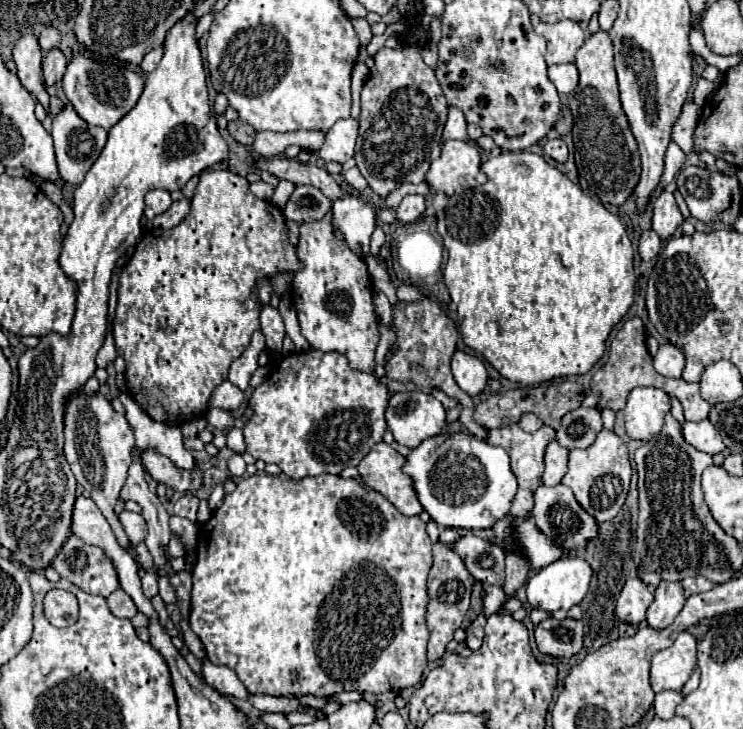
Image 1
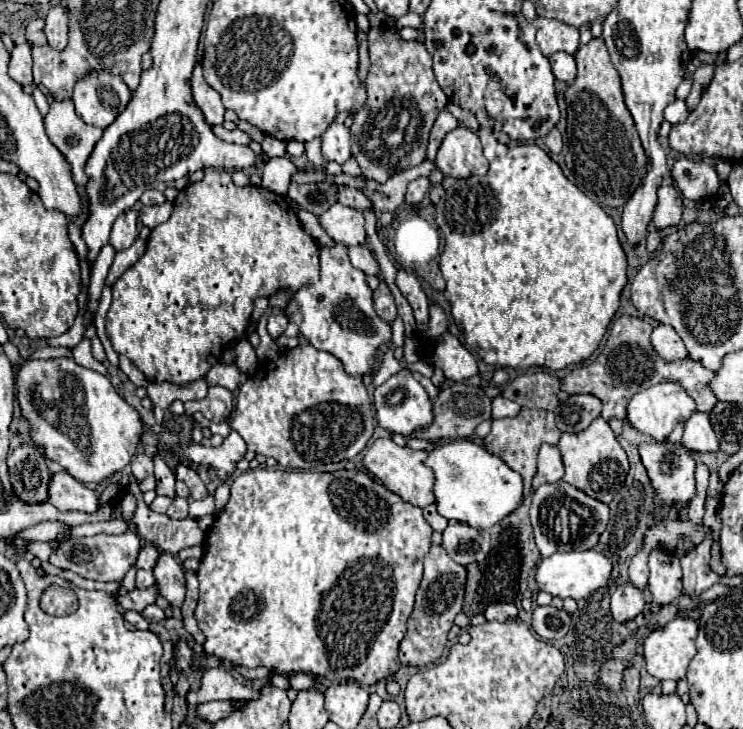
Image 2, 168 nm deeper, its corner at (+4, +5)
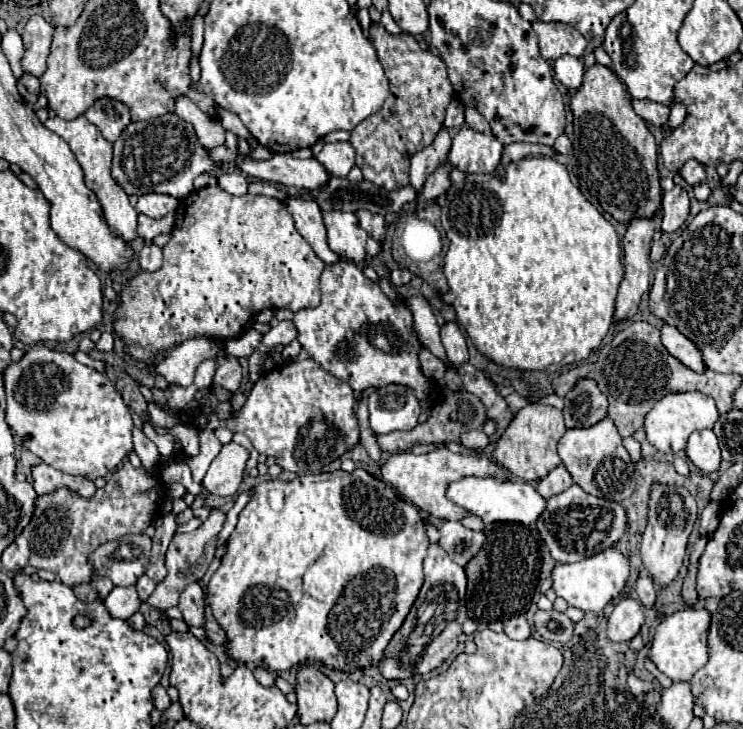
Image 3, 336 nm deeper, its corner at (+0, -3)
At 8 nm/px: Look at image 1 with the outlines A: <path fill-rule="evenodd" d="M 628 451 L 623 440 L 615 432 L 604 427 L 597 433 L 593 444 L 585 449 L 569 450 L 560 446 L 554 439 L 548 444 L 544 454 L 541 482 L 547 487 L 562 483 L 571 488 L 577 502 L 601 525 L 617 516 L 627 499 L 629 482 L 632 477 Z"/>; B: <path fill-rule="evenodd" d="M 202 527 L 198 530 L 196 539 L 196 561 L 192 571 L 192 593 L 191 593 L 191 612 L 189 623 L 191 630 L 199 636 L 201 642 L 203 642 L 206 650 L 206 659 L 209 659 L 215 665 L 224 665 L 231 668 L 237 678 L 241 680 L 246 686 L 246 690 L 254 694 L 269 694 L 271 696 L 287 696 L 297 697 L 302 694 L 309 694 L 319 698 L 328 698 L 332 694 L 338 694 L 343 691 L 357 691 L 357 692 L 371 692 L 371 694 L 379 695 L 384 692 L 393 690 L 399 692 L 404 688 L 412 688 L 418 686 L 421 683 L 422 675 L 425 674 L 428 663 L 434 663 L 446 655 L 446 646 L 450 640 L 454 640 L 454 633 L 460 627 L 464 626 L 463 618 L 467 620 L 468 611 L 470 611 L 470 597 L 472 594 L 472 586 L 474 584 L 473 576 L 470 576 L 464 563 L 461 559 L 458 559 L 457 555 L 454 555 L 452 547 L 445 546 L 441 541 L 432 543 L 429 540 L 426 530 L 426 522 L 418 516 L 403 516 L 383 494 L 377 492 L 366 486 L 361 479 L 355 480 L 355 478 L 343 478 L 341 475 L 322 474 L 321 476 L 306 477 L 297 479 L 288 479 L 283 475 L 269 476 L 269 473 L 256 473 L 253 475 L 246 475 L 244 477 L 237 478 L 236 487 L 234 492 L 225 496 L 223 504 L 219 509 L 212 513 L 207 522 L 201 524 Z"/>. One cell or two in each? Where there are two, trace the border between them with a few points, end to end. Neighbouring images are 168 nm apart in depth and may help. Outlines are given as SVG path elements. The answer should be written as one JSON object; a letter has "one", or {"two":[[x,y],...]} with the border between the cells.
{"A":{"two":[[569,450],[567,453],[567,468],[562,477],[562,482]]},"B":{"two":[[432,543],[424,615],[429,634],[425,650],[428,662]]}}

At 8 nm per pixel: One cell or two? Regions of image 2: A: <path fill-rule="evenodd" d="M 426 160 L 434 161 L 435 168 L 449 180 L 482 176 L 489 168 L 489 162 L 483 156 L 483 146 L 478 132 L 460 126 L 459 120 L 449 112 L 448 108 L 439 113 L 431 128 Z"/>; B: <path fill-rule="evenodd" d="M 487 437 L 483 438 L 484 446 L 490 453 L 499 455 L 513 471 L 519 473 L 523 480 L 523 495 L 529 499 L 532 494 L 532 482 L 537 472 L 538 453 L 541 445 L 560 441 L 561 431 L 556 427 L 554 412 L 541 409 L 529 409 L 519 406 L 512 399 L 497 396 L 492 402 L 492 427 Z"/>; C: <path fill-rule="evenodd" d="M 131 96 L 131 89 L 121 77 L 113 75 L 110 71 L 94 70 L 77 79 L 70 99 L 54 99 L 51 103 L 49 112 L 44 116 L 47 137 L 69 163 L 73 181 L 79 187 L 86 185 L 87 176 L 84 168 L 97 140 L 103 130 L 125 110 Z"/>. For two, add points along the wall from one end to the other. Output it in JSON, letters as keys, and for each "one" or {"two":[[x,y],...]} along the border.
{"A":{"two":[[460,126],[451,130],[442,139],[434,160]]},"B":{"two":[[522,408],[515,416],[505,416],[492,420]]},"C":{"two":[[71,98],[75,111],[86,122],[98,126],[102,130]]}}

